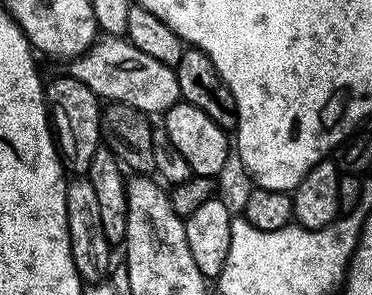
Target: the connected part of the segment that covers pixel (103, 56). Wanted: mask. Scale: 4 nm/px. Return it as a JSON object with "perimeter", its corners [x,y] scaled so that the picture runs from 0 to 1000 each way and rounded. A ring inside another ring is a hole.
{"perimeter":[[[266,125],[220,186],[196,193],[177,237],[272,339],[360,359],[376,380],[438,386],[489,332],[470,234],[379,176],[336,125]]]}

